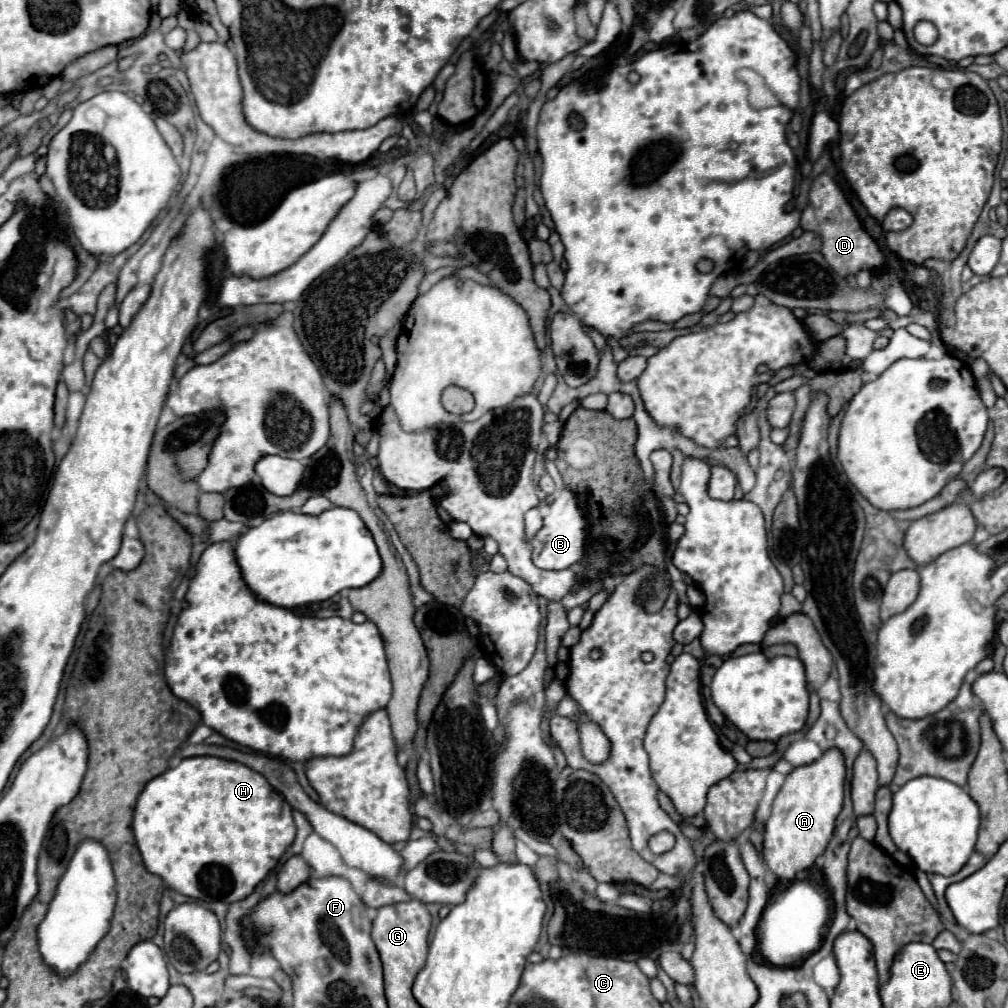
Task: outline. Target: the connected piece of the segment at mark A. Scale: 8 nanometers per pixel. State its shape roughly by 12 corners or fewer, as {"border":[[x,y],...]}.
{"border":[[837,749],[787,775],[761,853],[793,881],[825,851],[843,807]]}

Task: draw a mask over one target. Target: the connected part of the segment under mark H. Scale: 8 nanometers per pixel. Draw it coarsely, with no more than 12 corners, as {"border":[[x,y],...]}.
{"border":[[187,757],[145,785],[145,867],[245,899],[293,843],[247,765]]}

